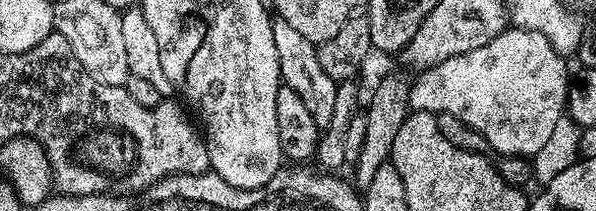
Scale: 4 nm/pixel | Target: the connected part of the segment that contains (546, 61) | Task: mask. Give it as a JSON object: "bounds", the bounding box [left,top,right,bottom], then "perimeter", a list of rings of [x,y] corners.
{"bounds":[408,27,570,159],"perimeter":[[[509,27],[475,51],[454,55],[454,59],[446,59],[446,63],[438,63],[438,67],[423,70],[417,76],[420,78],[411,82],[408,103],[413,110],[445,113],[454,115],[454,119],[462,119],[462,123],[478,131],[487,148],[493,149],[500,157],[532,159],[549,142],[554,127],[565,116],[570,88],[567,63],[566,57],[559,54],[549,39],[538,31]]]}

